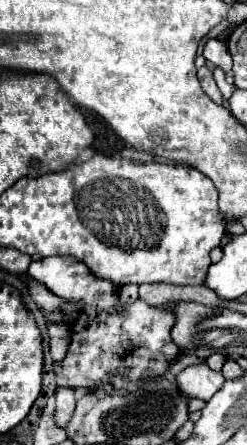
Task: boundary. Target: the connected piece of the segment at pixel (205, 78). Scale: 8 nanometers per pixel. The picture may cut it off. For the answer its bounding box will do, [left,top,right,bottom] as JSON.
[197,66,223,104]

